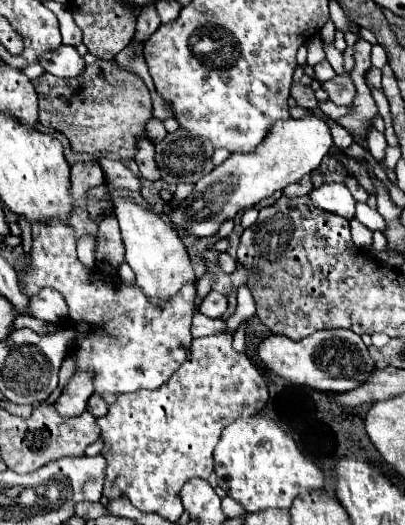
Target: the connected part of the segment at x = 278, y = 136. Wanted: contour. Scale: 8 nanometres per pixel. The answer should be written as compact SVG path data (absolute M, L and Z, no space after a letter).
M304 115L300 119L288 119L288 121L276 121L268 135L264 137L264 141L250 153L234 153L230 155L220 167L216 167L210 175L200 179L200 199L194 199L192 203L186 201L182 203L182 207L174 209L172 213L172 221L176 225L180 225L186 233L194 235L194 237L210 237L218 233L218 227L226 221L232 219L238 211L242 209L250 209L254 205L258 205L264 197L270 197L274 191L282 191L286 185L300 181L304 175L312 173L320 161L324 159L324 155L330 151L330 147L334 145L330 127L326 123L324 117L318 115Z

